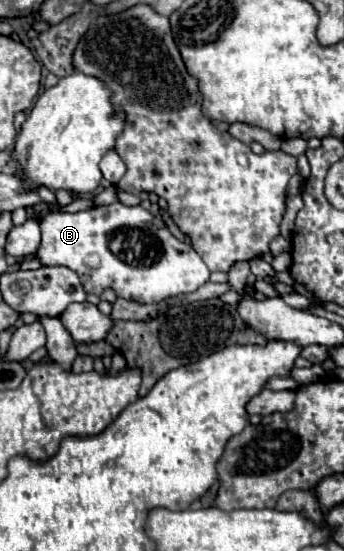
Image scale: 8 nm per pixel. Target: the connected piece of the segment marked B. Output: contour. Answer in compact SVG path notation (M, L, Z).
M115 202L109 206L95 206L77 214L49 212L39 220L39 224L43 240L37 250L37 260L43 266L67 266L77 272L87 294L99 296L105 288L111 288L117 296L125 300L155 304L171 296L195 292L209 278L209 268L197 256L197 252L189 244L179 242L161 222L161 218L155 218L149 210L141 206L125 206L121 202Z

